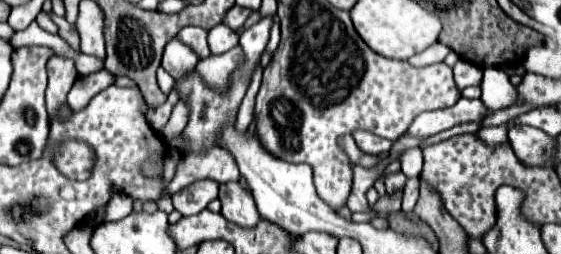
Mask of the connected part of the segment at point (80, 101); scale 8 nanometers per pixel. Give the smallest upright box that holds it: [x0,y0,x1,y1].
[68,69,116,109]

